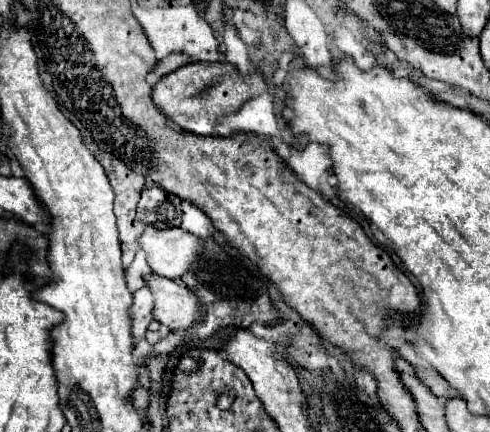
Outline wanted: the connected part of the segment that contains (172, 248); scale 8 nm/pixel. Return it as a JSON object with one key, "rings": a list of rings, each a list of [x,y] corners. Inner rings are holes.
{"rings":[[[146,227],[138,243],[146,251],[152,271],[168,279],[180,279],[186,275],[202,253],[202,241],[182,227]]]}

